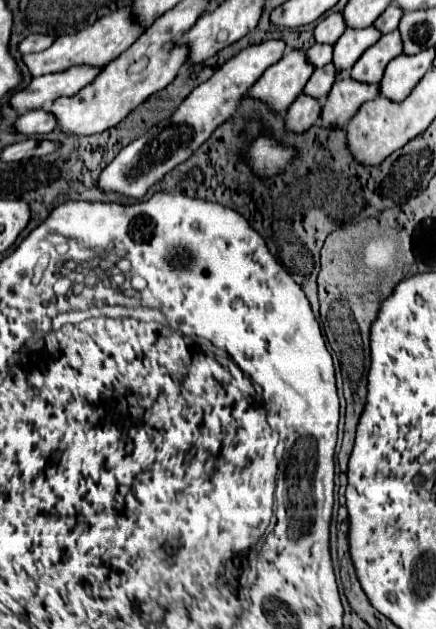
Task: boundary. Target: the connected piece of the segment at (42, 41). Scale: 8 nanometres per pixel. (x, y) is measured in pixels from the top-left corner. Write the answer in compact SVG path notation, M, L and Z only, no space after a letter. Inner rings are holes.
M32 34L28 38L24 38L20 44L18 44L18 52L20 54L30 54L30 52L42 52L46 50L50 44L54 42L52 36L44 36L44 34Z

